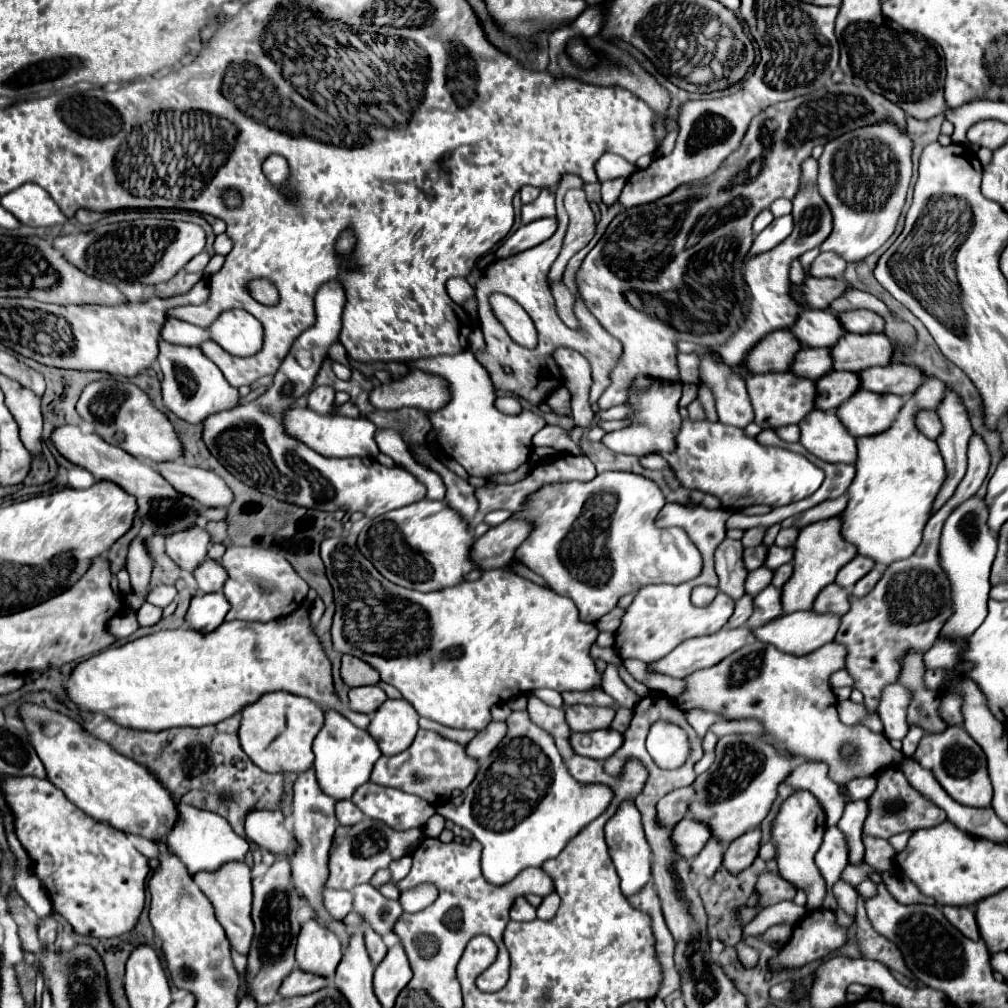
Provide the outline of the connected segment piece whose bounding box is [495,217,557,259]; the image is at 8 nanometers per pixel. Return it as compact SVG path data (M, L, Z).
M547 217L547 219L537 219L533 223L521 225L511 237L507 237L501 247L495 251L497 259L507 259L511 255L517 255L525 249L531 249L539 245L541 241L547 241L557 229L557 219Z

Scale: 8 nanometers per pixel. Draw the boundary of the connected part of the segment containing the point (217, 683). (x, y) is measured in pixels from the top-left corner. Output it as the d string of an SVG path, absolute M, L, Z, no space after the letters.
M297 609L291 615L267 621L225 621L211 633L201 633L193 629L173 629L159 631L125 645L101 651L91 659L79 663L71 677L67 679L69 697L95 713L105 713L115 723L143 729L143 731L163 731L171 727L203 727L219 723L233 717L243 707L255 703L261 695L271 691L287 691L293 695L307 697L311 701L323 703L325 709L334 709L347 717L355 727L365 729L369 715L355 713L341 705L334 690L332 663L325 655L319 637L313 631L307 609Z

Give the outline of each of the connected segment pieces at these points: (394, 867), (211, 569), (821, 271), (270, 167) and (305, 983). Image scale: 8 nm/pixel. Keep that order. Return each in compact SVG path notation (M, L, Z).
M403 857L403 859L397 859L395 863L391 863L389 871L393 875L393 881L401 881L409 873L409 867L411 867L411 857Z
M203 561L195 573L193 573L197 587L201 593L221 593L223 591L223 583L227 579L227 573L223 571L223 567L217 561Z
M819 253L819 257L815 259L813 267L811 267L811 275L815 277L837 277L841 279L845 273L847 263L835 255L827 255L827 253Z
M271 155L263 163L263 173L271 183L275 183L275 187L283 187L281 183L289 177L289 165L281 155Z
M293 969L281 983L279 987L279 997L297 997L297 995L307 995L313 993L321 987L327 985L327 979L315 979L315 975L307 975L305 971Z

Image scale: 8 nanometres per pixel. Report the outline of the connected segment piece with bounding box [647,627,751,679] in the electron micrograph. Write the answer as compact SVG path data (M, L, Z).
M747 627L739 629L721 629L707 637L693 637L677 645L669 655L665 655L659 661L653 661L647 665L647 669L653 673L685 679L687 675L707 669L723 661L727 655L735 653L739 647L745 645L751 631Z

